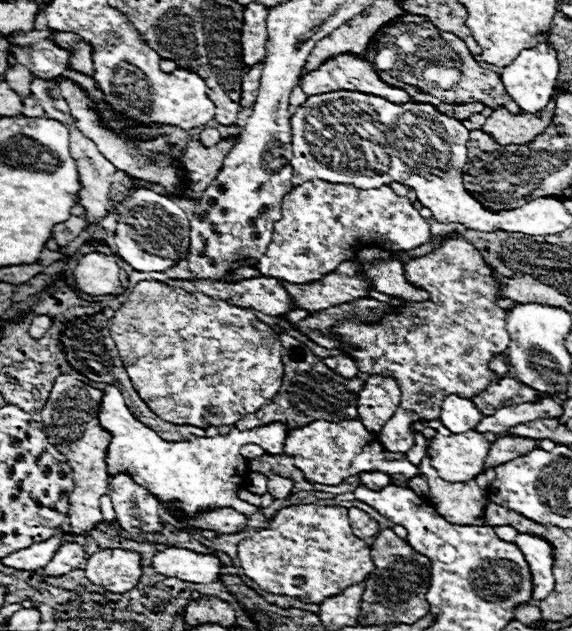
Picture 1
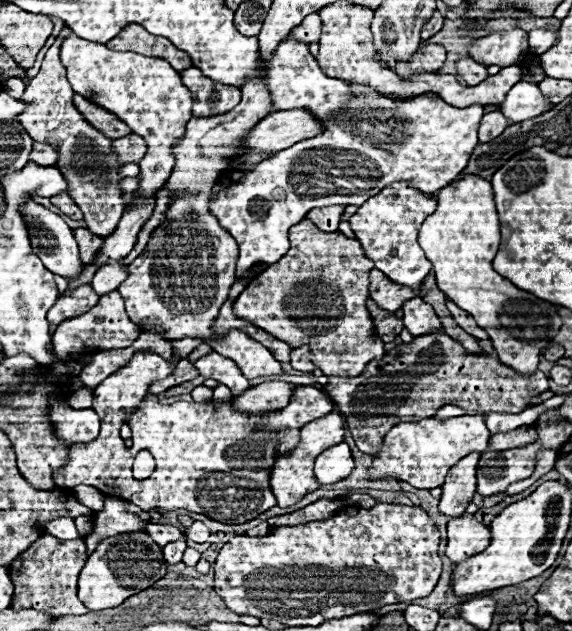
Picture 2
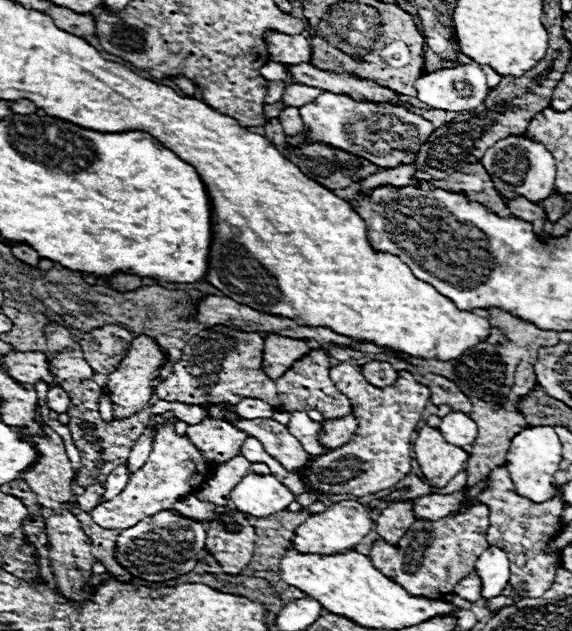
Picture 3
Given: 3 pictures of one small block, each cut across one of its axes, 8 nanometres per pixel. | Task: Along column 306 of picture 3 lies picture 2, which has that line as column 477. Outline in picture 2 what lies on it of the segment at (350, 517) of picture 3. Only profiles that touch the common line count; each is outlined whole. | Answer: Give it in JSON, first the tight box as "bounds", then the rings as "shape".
{"bounds":[446,516,490,564],"shape":[[[460,516],[448,520],[448,546],[446,556],[458,564],[478,552],[484,552],[490,542],[490,530],[486,524],[476,520],[474,516]]]}

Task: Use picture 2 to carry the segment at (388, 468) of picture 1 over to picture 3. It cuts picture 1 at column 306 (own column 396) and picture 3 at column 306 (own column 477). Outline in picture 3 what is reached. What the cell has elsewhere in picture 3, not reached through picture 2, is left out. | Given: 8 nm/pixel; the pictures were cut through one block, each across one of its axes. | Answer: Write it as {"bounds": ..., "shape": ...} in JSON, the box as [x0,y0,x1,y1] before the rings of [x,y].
{"bounds":[288,412,328,456],"shape":[[[290,412],[290,422],[288,422],[288,432],[304,446],[304,450],[312,456],[328,454],[328,448],[324,448],[318,440],[322,430],[322,424],[310,420],[304,412]]]}

